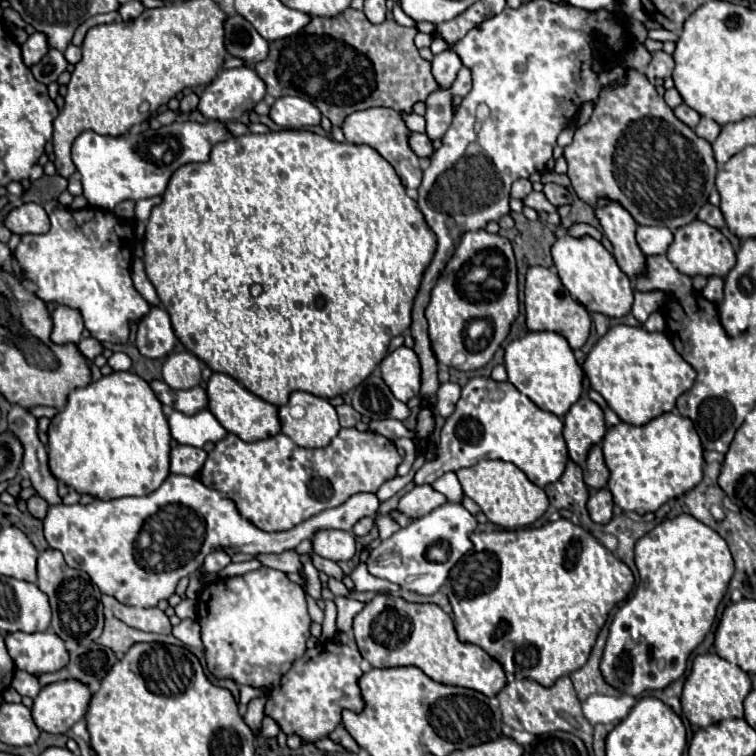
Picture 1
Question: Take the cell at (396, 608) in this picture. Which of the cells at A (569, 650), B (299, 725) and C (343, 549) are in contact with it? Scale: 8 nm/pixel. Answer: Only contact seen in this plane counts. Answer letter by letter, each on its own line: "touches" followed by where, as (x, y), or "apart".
A: touches (480, 647)
B: touches (359, 652)
C: apart

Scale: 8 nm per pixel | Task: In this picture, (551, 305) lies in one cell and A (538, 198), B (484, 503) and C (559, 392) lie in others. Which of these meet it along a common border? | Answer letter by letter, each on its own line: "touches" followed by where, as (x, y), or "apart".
A: apart
B: apart
C: touches (556, 333)

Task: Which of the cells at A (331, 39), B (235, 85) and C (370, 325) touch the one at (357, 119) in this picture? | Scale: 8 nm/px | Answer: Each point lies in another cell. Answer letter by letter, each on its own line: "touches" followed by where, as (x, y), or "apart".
A: touches (366, 109)
B: apart
C: touches (384, 159)

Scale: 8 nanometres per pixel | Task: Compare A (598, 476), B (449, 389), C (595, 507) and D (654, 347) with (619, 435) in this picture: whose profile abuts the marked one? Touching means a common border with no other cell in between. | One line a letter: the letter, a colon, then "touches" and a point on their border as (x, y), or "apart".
A: touches (605, 464)
B: apart
C: touches (612, 496)
D: touches (645, 423)

